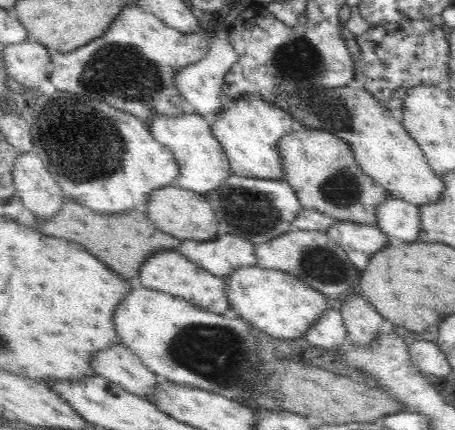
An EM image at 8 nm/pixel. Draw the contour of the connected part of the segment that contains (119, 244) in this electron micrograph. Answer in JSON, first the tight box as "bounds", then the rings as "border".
{"bounds":[36,202,181,280],"border":[[[67,202],[51,218],[39,220],[37,217],[36,224],[47,236],[81,242],[85,250],[101,258],[107,266],[111,266],[113,270],[117,270],[117,274],[128,280],[139,274],[143,262],[151,254],[159,250],[179,250],[181,246],[181,240],[159,230],[151,219],[145,216],[145,210],[133,210],[133,214],[99,214],[81,204]]]}

